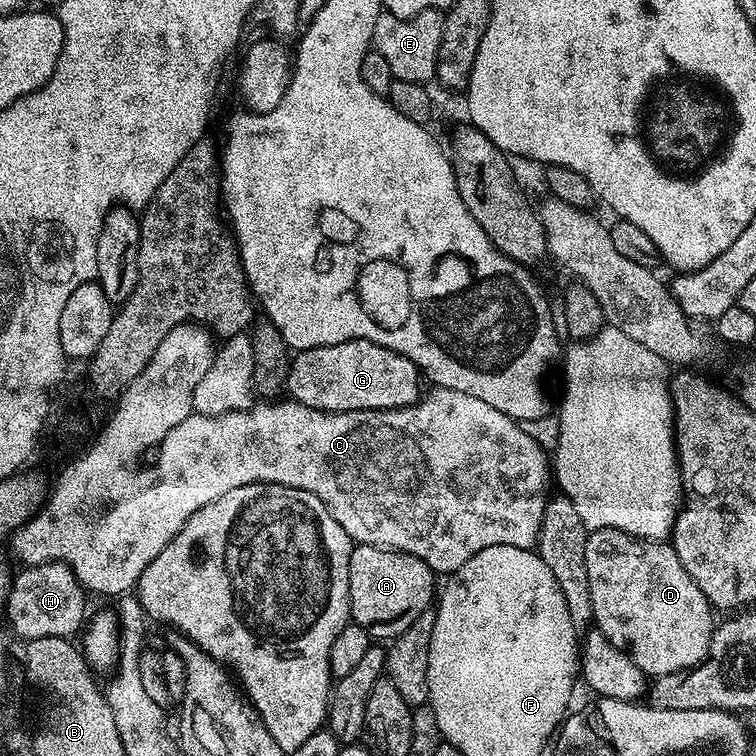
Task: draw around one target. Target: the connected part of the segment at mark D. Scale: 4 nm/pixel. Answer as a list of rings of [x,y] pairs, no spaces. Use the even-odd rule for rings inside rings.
[[[616,528],[589,532],[586,538],[586,575],[590,578],[590,602],[595,627],[611,644],[618,646],[649,678],[662,674],[687,672],[702,663],[708,655],[714,627],[712,604],[698,590],[698,584],[686,574],[671,543],[659,540],[639,540]]]

